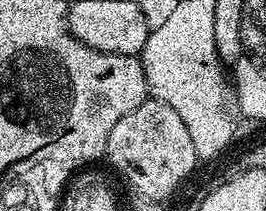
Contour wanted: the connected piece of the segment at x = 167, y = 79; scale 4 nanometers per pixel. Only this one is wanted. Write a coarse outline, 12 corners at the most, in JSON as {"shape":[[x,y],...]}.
{"shape":[[165,25],[139,54],[202,162],[233,141],[215,29]]}

